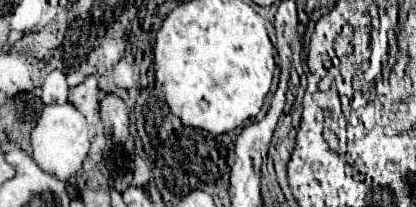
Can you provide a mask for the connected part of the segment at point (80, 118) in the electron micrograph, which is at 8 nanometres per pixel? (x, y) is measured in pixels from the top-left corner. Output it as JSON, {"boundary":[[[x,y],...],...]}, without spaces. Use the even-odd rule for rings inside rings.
{"boundary":[[[46,105],[34,131],[32,131],[32,157],[38,163],[38,167],[62,181],[72,177],[82,169],[82,161],[88,155],[90,139],[88,139],[88,123],[84,115],[72,105]]]}

